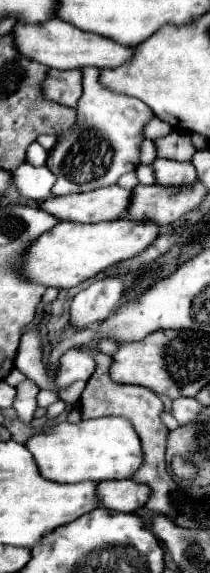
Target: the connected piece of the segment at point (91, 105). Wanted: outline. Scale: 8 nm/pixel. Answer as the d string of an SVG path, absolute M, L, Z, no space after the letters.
M81 67L83 71L83 95L77 103L77 121L65 133L57 137L57 145L49 151L47 167L57 175L53 195L85 193L97 187L115 185L125 173L131 173L141 165L139 147L143 129L153 119L153 111L139 99L119 93L109 93L99 83L97 67Z

